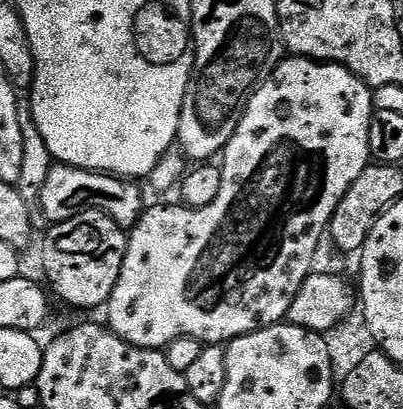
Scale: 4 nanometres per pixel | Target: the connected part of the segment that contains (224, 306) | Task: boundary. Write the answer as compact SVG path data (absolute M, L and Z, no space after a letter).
M302 56L284 58L273 70L270 78L255 91L233 138L223 148L221 194L217 194L217 198L213 198L213 202L204 208L148 207L143 217L135 223L134 228L130 229L121 278L105 305L108 320L106 323L110 331L116 332L122 340L129 342L135 348L163 350L179 337L199 340L207 346L223 346L237 339L238 336L286 321L289 306L293 306L293 298L297 298L297 290L301 290L301 286L316 267L315 255L319 252L319 243L328 235L331 219L341 198L345 198L349 186L353 186L353 182L361 178L367 165L372 163L370 128L375 113L375 98L371 85L365 83L360 76L354 76L343 65L308 60Z

